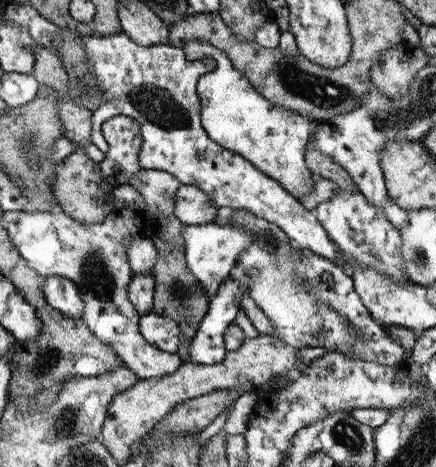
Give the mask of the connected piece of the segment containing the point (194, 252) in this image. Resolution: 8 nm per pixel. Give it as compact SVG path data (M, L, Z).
M217 222L204 225L184 225L182 235L185 239L186 251L186 270L191 276L195 276L197 284L200 286L202 296L217 296L221 286L230 276L231 270L238 262L238 256L242 253L253 240L253 233L247 229L242 229L239 225L222 225Z

